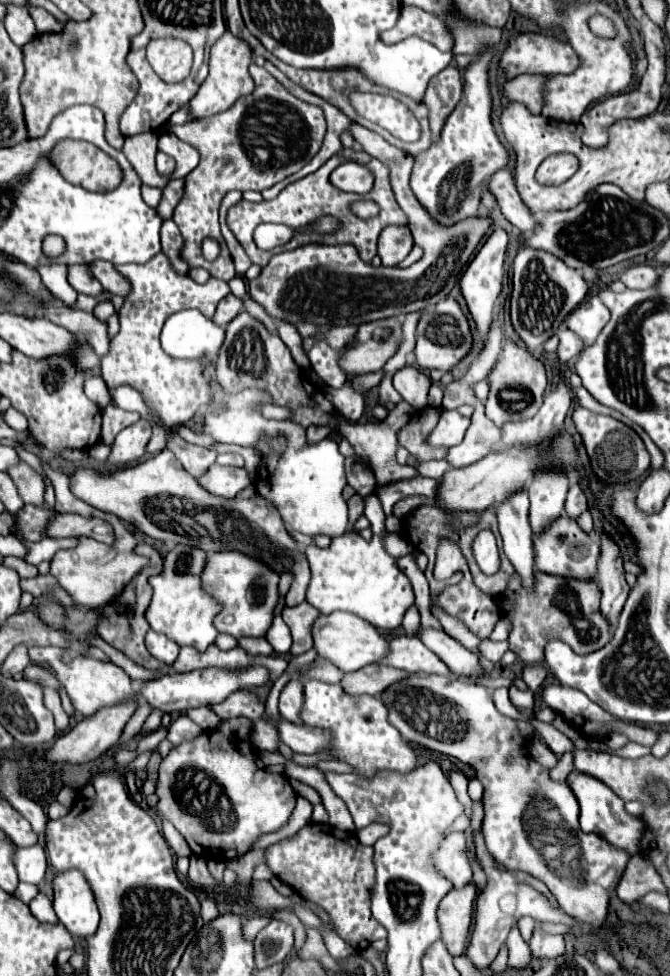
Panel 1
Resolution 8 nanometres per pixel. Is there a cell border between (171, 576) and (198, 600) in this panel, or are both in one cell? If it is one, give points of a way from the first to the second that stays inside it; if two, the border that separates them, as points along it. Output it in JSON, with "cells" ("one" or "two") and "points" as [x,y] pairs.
{"cells":"one","points":[[180,592]]}

